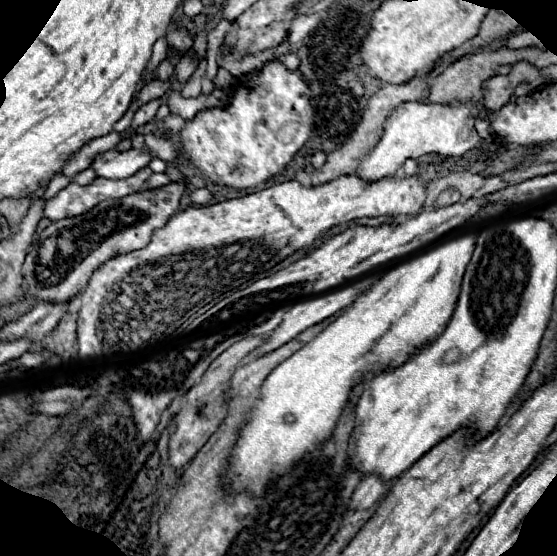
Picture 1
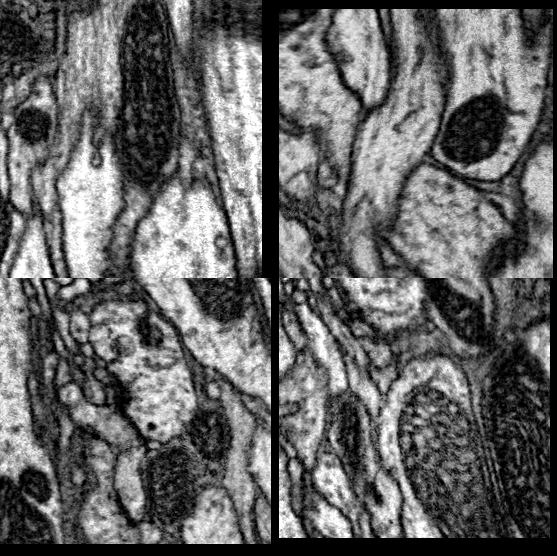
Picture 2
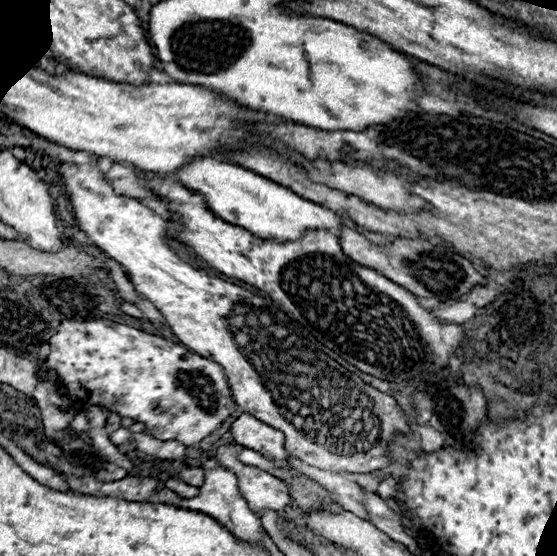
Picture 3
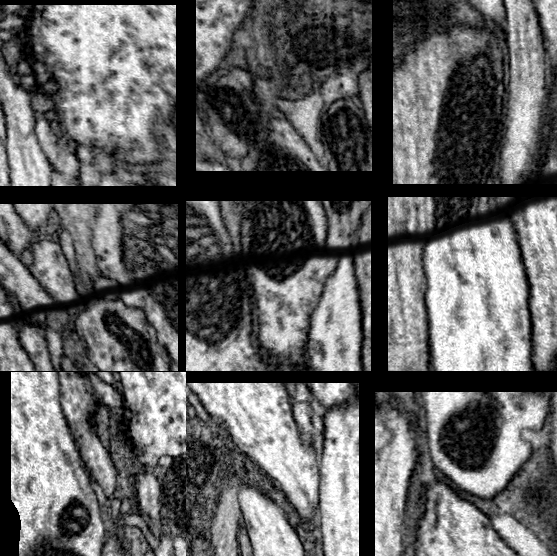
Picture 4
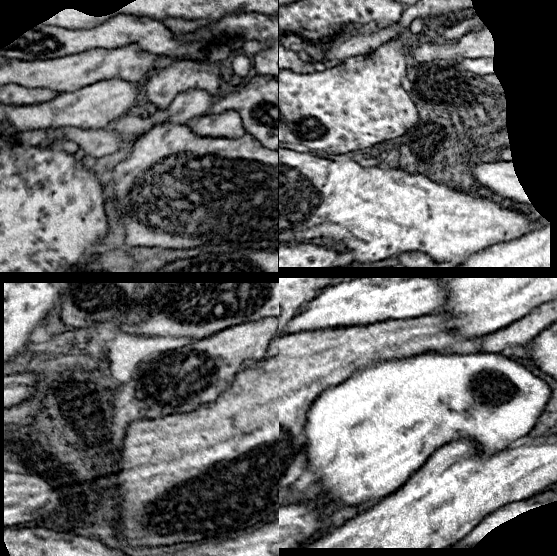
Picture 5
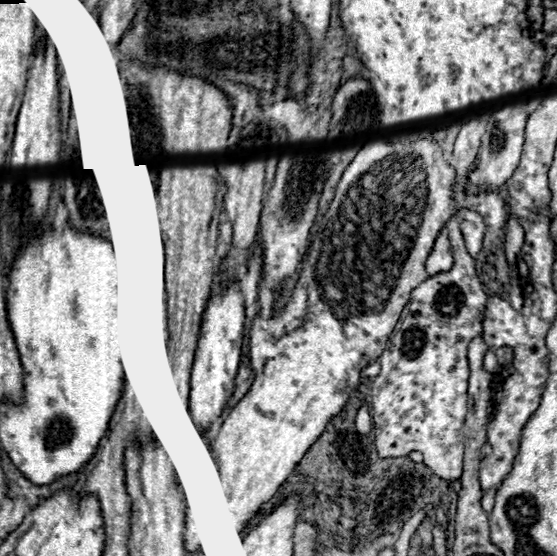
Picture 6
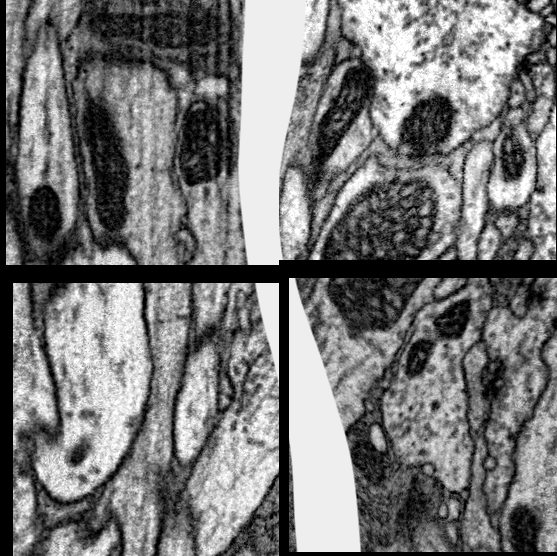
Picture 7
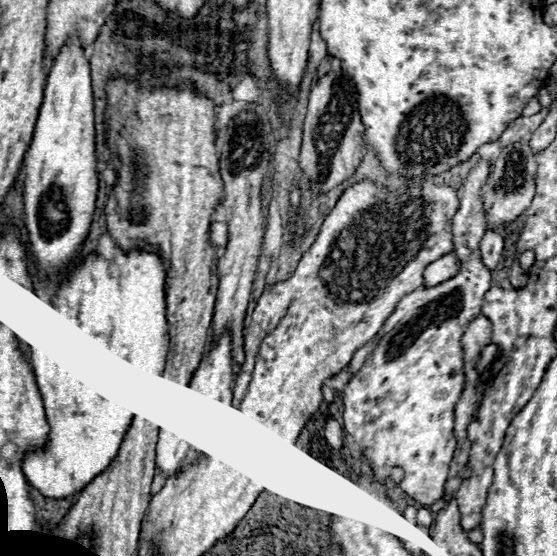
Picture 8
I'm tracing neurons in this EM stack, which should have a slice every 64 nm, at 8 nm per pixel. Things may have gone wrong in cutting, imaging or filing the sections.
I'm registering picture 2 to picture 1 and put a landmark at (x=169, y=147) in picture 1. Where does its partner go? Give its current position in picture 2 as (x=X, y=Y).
(x=86, y=308)

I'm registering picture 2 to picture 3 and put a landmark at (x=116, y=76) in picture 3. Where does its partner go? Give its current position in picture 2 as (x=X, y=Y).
(x=410, y=198)

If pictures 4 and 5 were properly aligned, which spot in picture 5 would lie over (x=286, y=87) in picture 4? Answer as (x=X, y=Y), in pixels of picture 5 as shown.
(x=93, y=352)

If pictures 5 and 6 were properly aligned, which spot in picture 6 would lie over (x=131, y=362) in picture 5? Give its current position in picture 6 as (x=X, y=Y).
(x=290, y=124)

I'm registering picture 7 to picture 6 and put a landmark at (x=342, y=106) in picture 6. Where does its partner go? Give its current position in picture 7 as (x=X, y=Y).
(x=342, y=74)

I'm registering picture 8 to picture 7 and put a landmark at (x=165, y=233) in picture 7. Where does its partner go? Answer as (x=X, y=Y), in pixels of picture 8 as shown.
(x=202, y=226)

